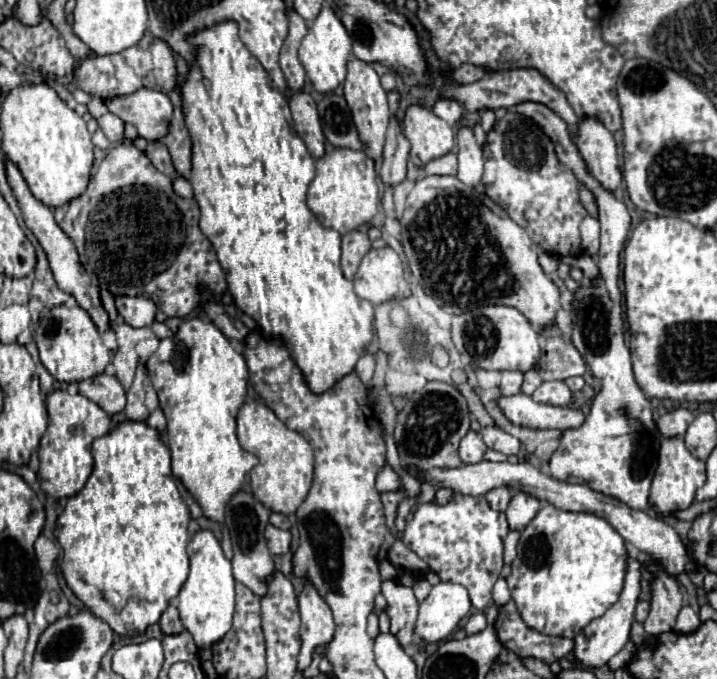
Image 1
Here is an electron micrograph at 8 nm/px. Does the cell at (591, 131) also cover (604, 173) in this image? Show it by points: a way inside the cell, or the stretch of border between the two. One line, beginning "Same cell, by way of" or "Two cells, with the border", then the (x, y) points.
Same cell, by way of (607, 145)

